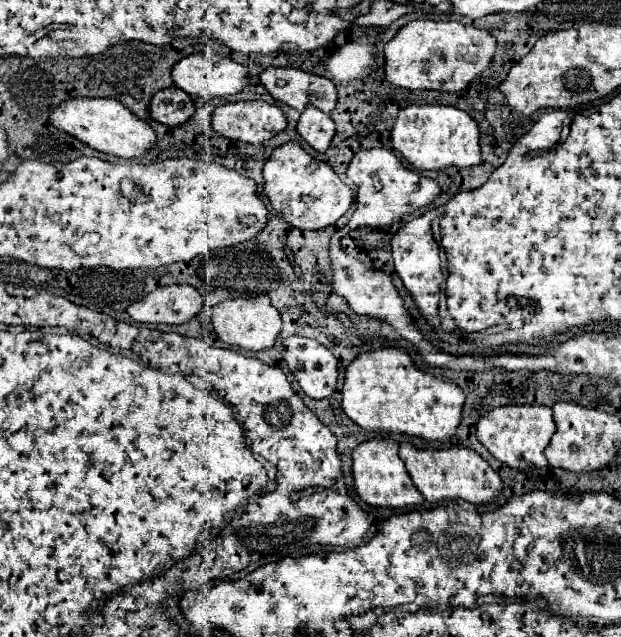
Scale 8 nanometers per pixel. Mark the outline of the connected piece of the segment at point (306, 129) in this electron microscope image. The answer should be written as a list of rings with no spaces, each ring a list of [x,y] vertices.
[[[308,106],[302,112],[296,130],[316,152],[324,152],[328,148],[332,136],[336,134],[336,126],[334,126],[332,118],[324,112],[320,112],[320,108],[316,108],[316,106]]]

